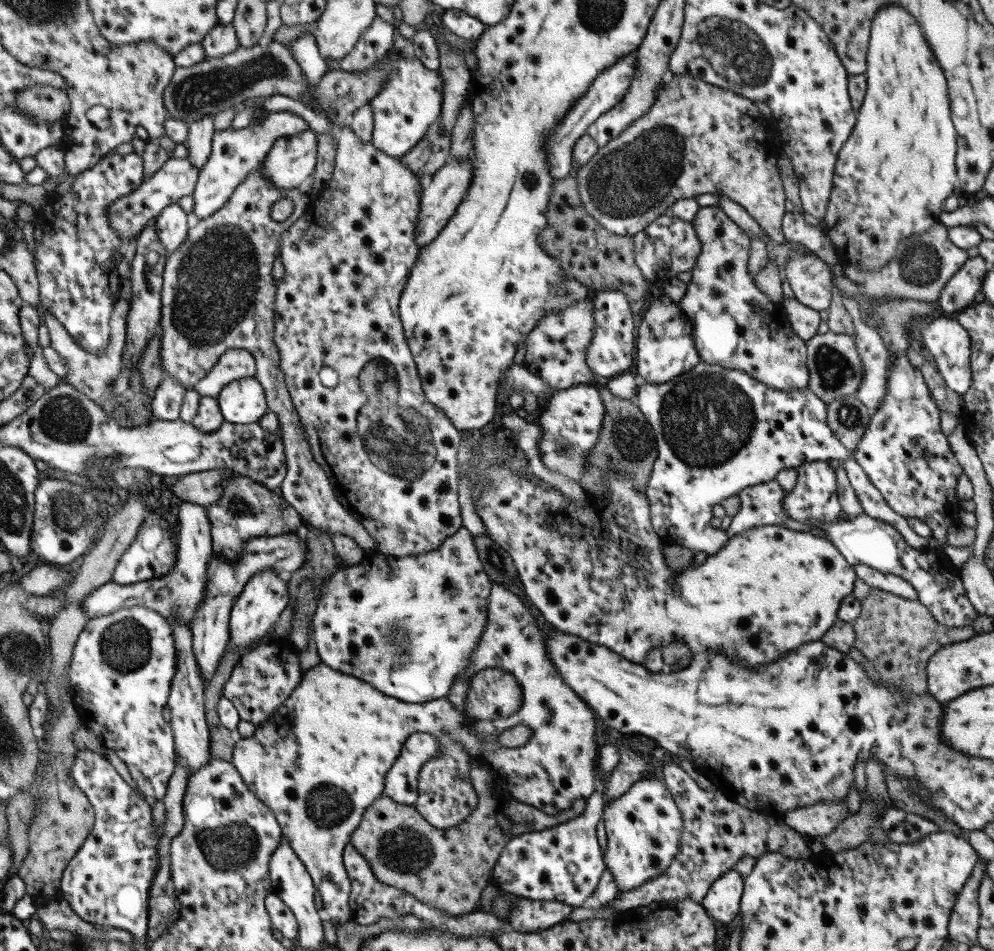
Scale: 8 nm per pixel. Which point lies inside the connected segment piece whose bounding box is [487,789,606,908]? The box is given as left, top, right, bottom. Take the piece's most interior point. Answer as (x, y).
(531, 865)

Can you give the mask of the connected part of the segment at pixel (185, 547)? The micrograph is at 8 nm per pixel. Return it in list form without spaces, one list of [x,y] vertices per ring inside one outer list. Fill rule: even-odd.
[[[180,500],[179,509],[177,510],[179,533],[177,535],[177,561],[175,566],[166,575],[149,579],[127,586],[119,586],[110,580],[97,590],[89,592],[83,600],[83,613],[87,620],[111,613],[123,607],[139,605],[147,607],[165,620],[171,615],[177,617],[187,624],[191,624],[193,613],[197,611],[197,603],[205,595],[205,567],[209,563],[209,557],[212,555],[212,546],[209,532],[209,519],[205,513],[205,507],[199,506],[193,502]]]

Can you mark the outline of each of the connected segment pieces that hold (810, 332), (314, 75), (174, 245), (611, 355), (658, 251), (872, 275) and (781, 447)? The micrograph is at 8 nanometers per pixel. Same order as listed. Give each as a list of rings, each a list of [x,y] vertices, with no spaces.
[[[782,297],[780,300],[783,314],[786,315],[786,322],[790,324],[791,330],[797,334],[805,343],[811,336],[815,336],[817,324],[823,313],[797,302],[795,298]]]
[[[304,32],[287,45],[290,55],[297,62],[302,78],[313,88],[329,68],[319,55],[314,34]]]
[[[178,203],[165,206],[155,217],[155,234],[161,246],[165,248],[165,254],[169,255],[179,248],[179,244],[185,240],[190,218]]]
[[[617,289],[591,291],[593,301],[593,336],[587,344],[585,363],[595,378],[610,378],[622,375],[633,364],[633,340],[635,340],[635,316],[629,308],[629,302],[623,292]]]
[[[666,213],[653,219],[641,232],[634,234],[633,260],[643,278],[649,283],[661,283],[679,272],[689,272],[701,253],[698,236],[691,223]]]
[[[935,222],[929,230],[901,240],[895,248],[895,258],[889,260],[879,270],[859,270],[855,264],[845,264],[840,267],[835,263],[831,268],[831,274],[837,286],[837,292],[843,290],[853,296],[863,294],[876,298],[889,296],[897,299],[933,302],[939,295],[939,291],[943,289],[943,285],[961,268],[967,258],[965,250],[957,248],[947,238],[947,227],[941,222]]]
[[[699,361],[694,368],[687,370],[687,372],[681,372],[681,374],[664,384],[651,385],[643,380],[639,380],[637,395],[633,401],[650,426],[650,430],[656,442],[657,456],[653,461],[651,474],[643,492],[646,495],[647,503],[649,503],[651,527],[653,527],[653,531],[659,535],[663,546],[679,543],[679,545],[683,547],[689,547],[694,553],[703,551],[706,556],[713,555],[713,553],[719,551],[719,549],[726,544],[726,540],[728,539],[724,531],[717,530],[712,526],[711,508],[713,508],[713,506],[722,504],[745,488],[774,480],[775,475],[781,469],[795,469],[799,464],[813,462],[813,460],[840,464],[843,460],[852,458],[851,451],[845,449],[843,444],[839,442],[839,439],[837,439],[829,429],[826,422],[826,408],[824,402],[815,397],[807,388],[789,391],[775,390],[765,386],[765,384],[756,382],[743,371],[725,369],[718,365],[704,364]]]

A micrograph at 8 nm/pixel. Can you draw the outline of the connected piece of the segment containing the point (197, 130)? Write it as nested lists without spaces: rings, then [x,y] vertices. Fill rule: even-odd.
[[[203,115],[203,117],[188,123],[187,138],[184,140],[185,146],[189,150],[189,163],[197,170],[201,169],[210,154],[211,139],[214,133],[213,115]]]

